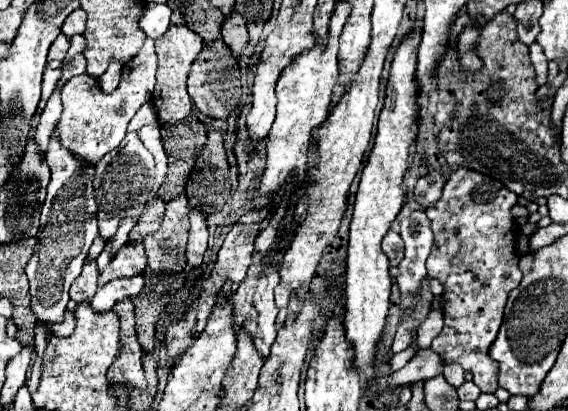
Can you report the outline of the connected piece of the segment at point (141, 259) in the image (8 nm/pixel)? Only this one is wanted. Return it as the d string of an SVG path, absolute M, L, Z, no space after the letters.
M142 243L136 245L124 245L116 257L110 261L110 265L100 273L98 285L106 285L108 281L120 279L120 277L130 277L130 275L140 275L144 273L146 267L146 255Z

